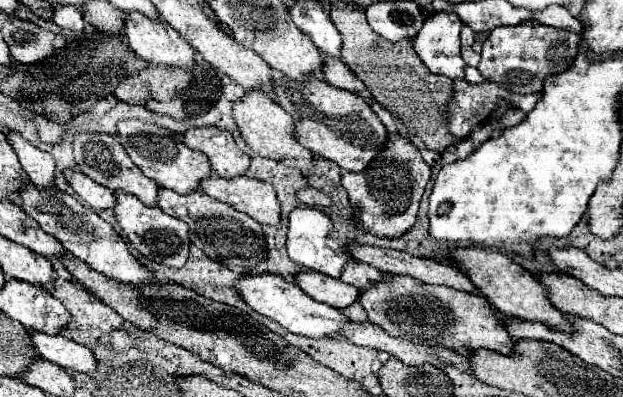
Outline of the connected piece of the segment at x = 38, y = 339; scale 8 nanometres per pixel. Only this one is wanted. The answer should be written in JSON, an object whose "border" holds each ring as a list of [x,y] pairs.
{"border":[[[32,332],[30,336],[34,348],[44,360],[58,364],[64,370],[82,372],[82,374],[94,374],[98,370],[96,356],[86,346],[80,346],[78,342],[68,340],[62,334],[48,336],[42,332]]]}

